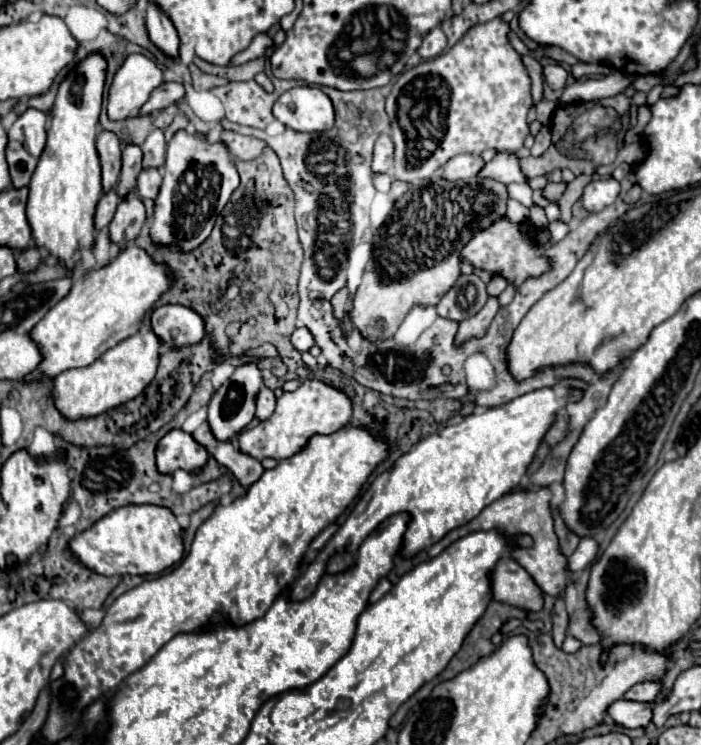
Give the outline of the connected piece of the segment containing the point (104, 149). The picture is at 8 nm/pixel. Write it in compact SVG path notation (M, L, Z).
M100 127L96 145L102 163L102 187L112 189L118 181L120 167L122 167L122 141L116 137L116 133Z

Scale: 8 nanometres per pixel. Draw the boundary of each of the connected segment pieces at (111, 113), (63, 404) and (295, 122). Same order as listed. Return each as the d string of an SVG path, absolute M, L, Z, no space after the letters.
M142 53L130 55L114 75L108 97L108 117L122 119L138 113L150 93L162 83L164 73L152 59Z
M138 331L136 335L124 339L122 343L106 351L92 365L62 371L54 379L54 393L58 393L58 409L62 409L66 417L94 417L98 413L104 413L106 409L114 409L126 401L132 401L154 379L158 359L160 339L156 337L156 333Z
M294 87L280 95L274 117L296 131L326 131L334 125L334 109L318 87Z

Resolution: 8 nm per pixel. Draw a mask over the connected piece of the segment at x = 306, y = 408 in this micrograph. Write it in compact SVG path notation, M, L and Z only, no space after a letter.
M306 379L296 391L282 393L282 397L278 397L276 401L276 409L272 417L268 417L266 421L260 421L250 431L244 431L238 437L238 447L244 453L250 453L258 461L266 457L282 461L298 453L298 449L302 449L302 445L306 445L306 441L314 433L334 433L342 425L346 425L350 417L352 417L352 399L344 391L324 381Z

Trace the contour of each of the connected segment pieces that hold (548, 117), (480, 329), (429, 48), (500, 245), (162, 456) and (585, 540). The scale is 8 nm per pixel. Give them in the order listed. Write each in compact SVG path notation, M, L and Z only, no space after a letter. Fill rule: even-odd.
M542 99L538 105L536 105L536 119L542 123L542 125L550 125L552 121L552 115L558 107L558 101L548 101L548 99Z
M488 297L486 305L472 317L466 317L464 321L460 321L460 331L458 331L458 337L456 341L462 343L466 341L468 337L482 337L492 321L492 317L498 313L500 309L500 303L498 303L498 297Z
M434 27L422 41L420 49L418 49L418 55L422 59L432 59L432 57L438 57L442 51L446 49L446 35L440 27Z
M504 217L496 221L490 229L478 231L474 239L462 249L462 257L476 267L490 269L492 273L502 275L508 281L514 281L514 285L520 285L522 279L526 279L528 275L538 277L538 273L544 273L546 269L550 269L550 263L544 257L536 257L534 241L536 241L534 233L522 233L520 225L514 225Z
M182 429L168 431L158 447L156 447L156 461L160 473L174 473L176 469L202 469L208 461L208 451L194 441L194 437Z
M582 537L576 551L570 555L570 571L580 571L588 567L598 555L598 541L592 537Z

